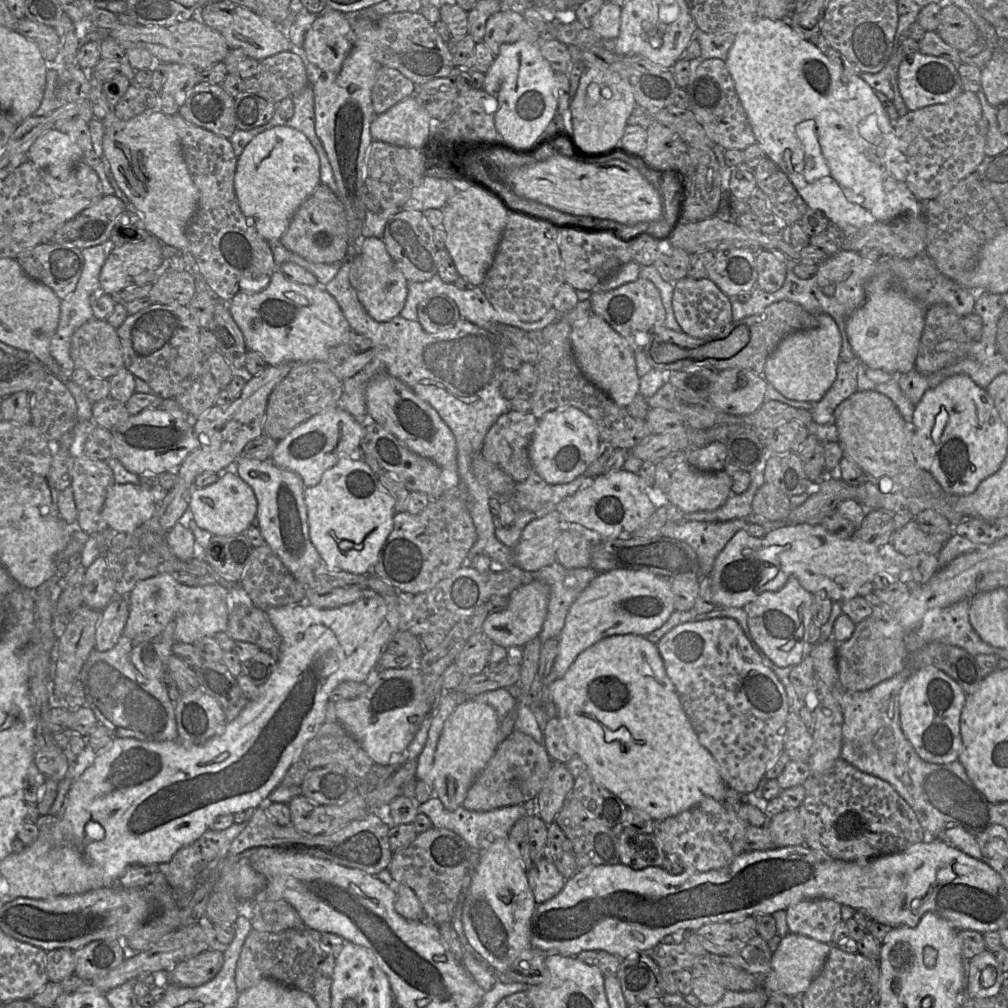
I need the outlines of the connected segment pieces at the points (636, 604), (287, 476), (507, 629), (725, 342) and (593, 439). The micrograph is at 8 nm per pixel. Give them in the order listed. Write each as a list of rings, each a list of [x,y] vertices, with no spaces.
[[[615,569],[599,573],[570,606],[558,637],[553,668],[556,679],[564,676],[576,657],[599,640],[613,635],[647,636],[660,628],[675,611],[670,580],[650,572]]]
[[[239,458],[237,473],[253,490],[257,499],[255,525],[265,543],[280,558],[287,570],[304,586],[313,581],[313,572],[322,562],[309,538],[307,507],[304,500],[305,486],[294,472],[281,468],[271,460]]]
[[[541,581],[523,584],[514,589],[508,596],[509,603],[505,610],[490,613],[483,623],[482,632],[485,633],[494,644],[505,648],[523,647],[526,643],[538,637],[547,615],[549,600],[548,586]]]
[[[739,325],[724,339],[704,344],[697,352],[687,353],[687,360],[731,358],[747,345],[749,339],[749,328]]]
[[[562,407],[549,411],[538,422],[529,446],[531,466],[549,484],[569,483],[594,461],[600,441],[594,421],[580,409]]]

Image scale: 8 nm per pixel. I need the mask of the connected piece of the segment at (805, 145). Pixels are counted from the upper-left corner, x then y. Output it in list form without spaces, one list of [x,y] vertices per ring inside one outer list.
[[[757,17],[749,28],[735,36],[735,41],[728,52],[725,63],[756,143],[766,156],[787,175],[808,208],[820,210],[830,222],[864,226],[874,222],[890,221],[903,214],[924,213],[925,215],[924,203],[926,201],[950,190],[960,180],[975,172],[986,157],[984,149],[988,123],[984,118],[979,98],[975,92],[963,90],[951,101],[925,106],[913,111],[909,110],[905,115],[899,116],[896,121],[892,122],[876,97],[874,89],[858,75],[847,76],[844,74],[840,66],[830,61],[823,52],[812,45],[809,40],[803,39],[789,23],[783,20]]]

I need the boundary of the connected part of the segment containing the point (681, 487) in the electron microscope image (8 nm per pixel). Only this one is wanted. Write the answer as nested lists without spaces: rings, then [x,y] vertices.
[[[688,463],[671,473],[666,497],[681,511],[713,511],[732,494],[732,478],[725,471],[702,472]]]

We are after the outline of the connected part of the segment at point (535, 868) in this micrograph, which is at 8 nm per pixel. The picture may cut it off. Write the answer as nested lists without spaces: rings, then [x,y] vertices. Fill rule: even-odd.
[[[545,857],[533,862],[526,875],[537,906],[559,894],[566,883],[562,874]]]

